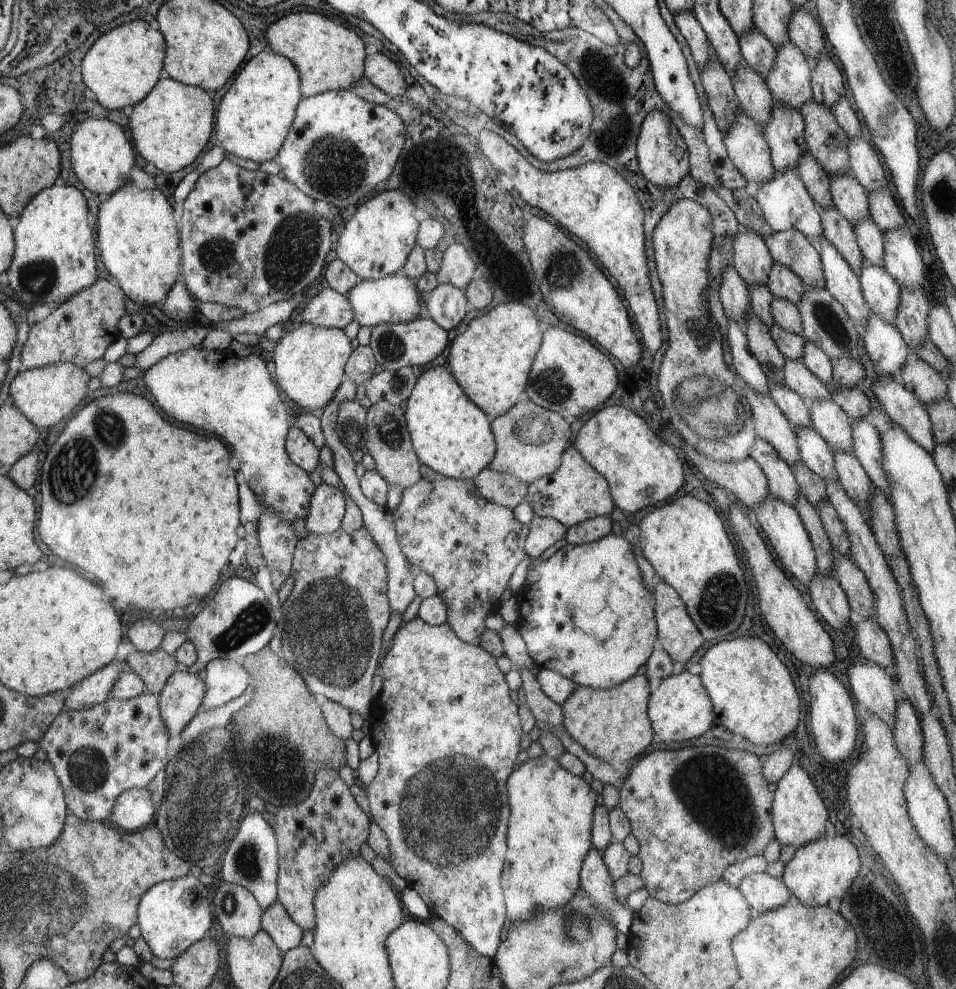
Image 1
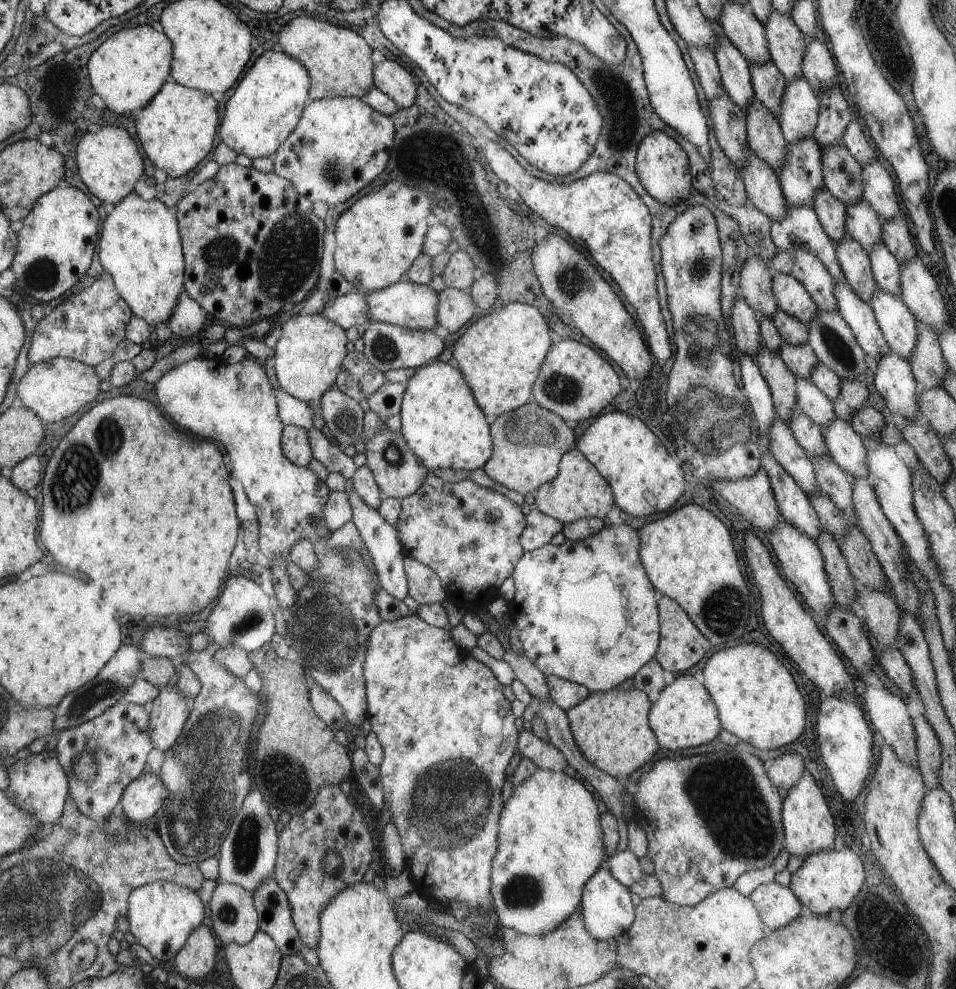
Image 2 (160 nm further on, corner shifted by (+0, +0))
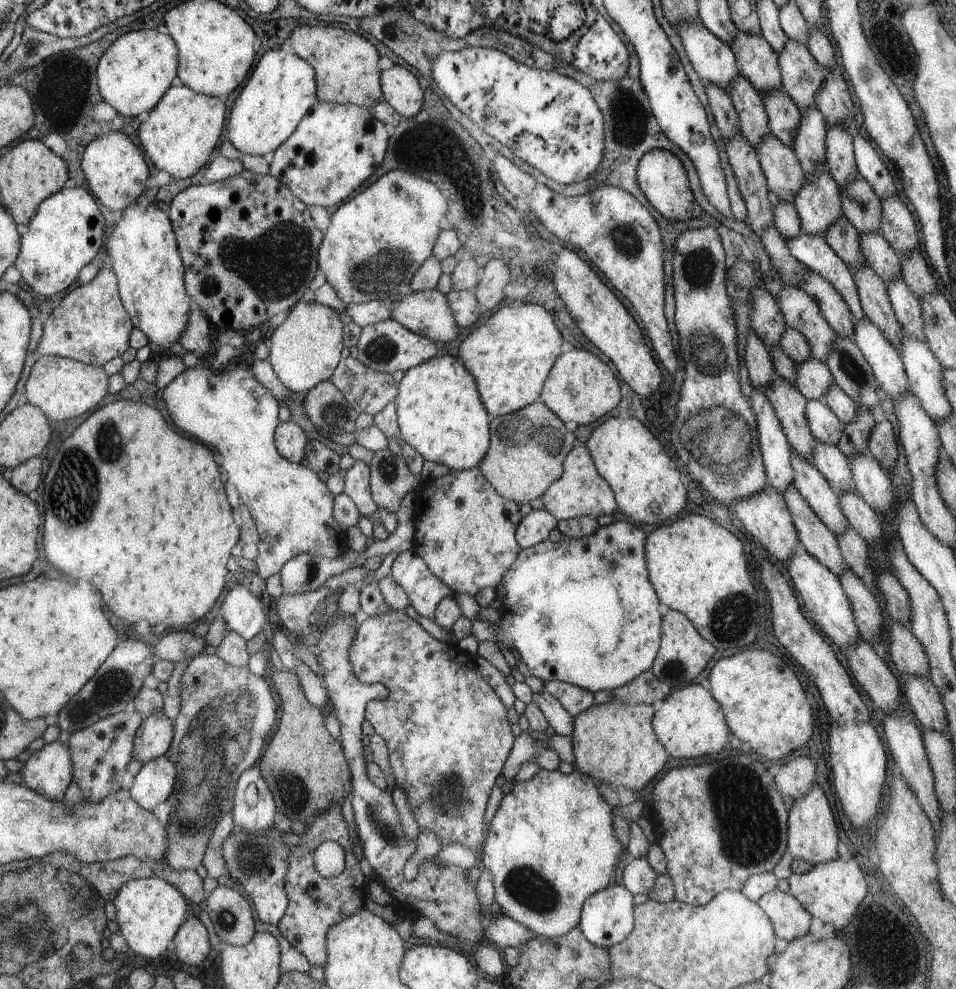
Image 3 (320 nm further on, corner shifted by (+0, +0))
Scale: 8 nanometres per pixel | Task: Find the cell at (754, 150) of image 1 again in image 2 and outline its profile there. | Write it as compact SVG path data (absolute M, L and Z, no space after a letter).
M751 152L747 165L740 172L749 202L768 215L771 221L781 221L787 215L789 206L775 170Z

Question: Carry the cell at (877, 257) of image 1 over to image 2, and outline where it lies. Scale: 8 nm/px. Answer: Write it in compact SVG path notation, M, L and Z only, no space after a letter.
M883 242L873 248L869 254L869 260L877 288L902 299L899 260L893 256Z

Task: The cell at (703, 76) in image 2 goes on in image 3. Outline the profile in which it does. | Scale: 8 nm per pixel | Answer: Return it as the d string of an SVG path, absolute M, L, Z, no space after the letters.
M706 85L705 91L711 106L712 123L720 138L732 141L739 132L739 116L731 96L716 85Z

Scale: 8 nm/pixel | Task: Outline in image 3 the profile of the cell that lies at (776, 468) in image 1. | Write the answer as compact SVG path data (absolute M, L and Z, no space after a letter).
M794 485L782 494L798 531L800 544L830 572L837 577L843 575L847 562L842 556L837 536L816 516Z

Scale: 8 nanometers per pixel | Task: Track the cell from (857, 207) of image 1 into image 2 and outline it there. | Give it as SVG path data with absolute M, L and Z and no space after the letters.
M864 200L845 207L847 212L846 230L864 250L870 254L873 248L883 242L882 220Z

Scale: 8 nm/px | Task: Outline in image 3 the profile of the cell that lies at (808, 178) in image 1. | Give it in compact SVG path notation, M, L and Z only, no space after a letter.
M840 217L824 234L830 248L849 266L850 272L856 273L860 267L864 267L865 256L860 244L860 234L856 227L846 217Z

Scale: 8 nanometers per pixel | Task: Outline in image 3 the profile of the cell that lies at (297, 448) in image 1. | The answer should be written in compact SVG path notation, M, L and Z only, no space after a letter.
M293 421L280 422L275 430L275 445L277 451L286 460L293 463L302 462L304 448L307 448L309 439L304 430Z

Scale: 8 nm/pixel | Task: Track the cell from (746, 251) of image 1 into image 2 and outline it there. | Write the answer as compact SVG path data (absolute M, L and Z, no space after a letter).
M752 255L746 259L740 273L740 296L764 319L772 319L779 309L772 292L772 272L771 266Z

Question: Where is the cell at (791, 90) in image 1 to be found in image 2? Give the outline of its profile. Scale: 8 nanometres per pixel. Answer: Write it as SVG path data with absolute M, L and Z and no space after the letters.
M802 77L787 84L779 115L779 125L788 145L812 137L819 117L819 98Z

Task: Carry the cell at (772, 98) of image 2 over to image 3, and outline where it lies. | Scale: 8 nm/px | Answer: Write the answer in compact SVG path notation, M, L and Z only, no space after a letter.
M782 88L762 95L762 98L769 116L771 134L792 149L798 125L802 120L801 110Z

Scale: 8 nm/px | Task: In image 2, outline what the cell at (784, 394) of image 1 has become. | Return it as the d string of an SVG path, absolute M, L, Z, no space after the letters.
M798 407L795 408L795 415L789 427L798 444L810 458L829 456L821 426L813 423Z

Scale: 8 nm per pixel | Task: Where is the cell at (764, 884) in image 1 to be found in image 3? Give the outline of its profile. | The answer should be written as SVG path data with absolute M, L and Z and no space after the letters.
M776 888L757 903L770 918L778 938L790 942L808 934L813 916L789 892Z

